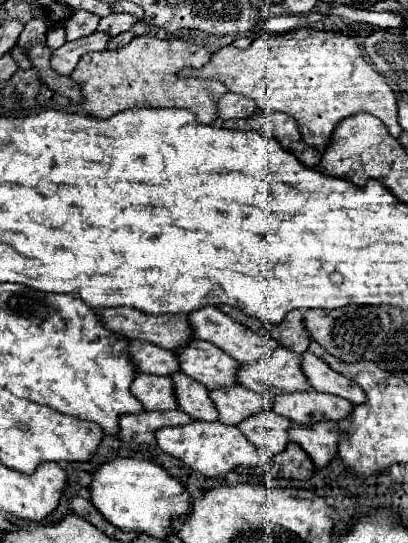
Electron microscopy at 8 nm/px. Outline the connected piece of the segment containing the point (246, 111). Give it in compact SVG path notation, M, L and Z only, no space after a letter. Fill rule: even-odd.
M226 92L220 100L218 100L218 116L228 120L228 118L248 118L252 114L258 112L258 104L242 94L234 94L234 92Z

